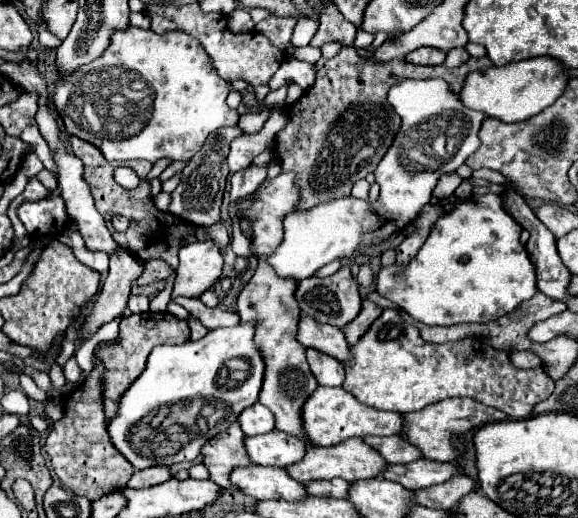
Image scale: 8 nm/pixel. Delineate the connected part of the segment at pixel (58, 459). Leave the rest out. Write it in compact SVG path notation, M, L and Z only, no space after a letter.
M95 361L95 371L81 387L75 387L63 400L63 417L51 425L45 441L45 451L51 459L51 467L65 489L73 495L95 501L113 489L125 489L134 468L125 457L111 445L107 433L107 419L101 403L101 371L103 367Z

